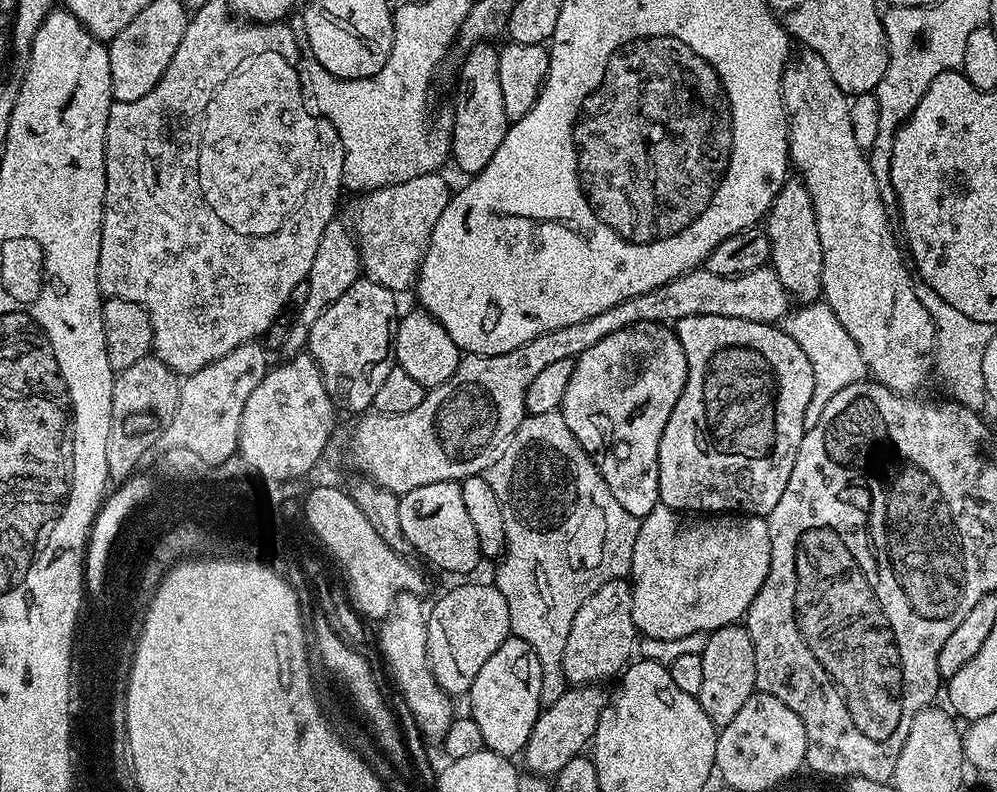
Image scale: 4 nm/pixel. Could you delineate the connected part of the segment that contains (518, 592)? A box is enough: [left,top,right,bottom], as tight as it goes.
[486,410,640,706]

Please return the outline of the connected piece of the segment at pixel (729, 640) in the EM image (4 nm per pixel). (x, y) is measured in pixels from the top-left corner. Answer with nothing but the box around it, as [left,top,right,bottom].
[699,623,757,728]

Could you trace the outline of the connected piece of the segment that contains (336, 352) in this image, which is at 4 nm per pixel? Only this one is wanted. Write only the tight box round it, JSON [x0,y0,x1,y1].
[307,278,397,414]

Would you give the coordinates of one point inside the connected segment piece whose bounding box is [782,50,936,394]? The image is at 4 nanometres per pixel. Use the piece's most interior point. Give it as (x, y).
(866, 283)

